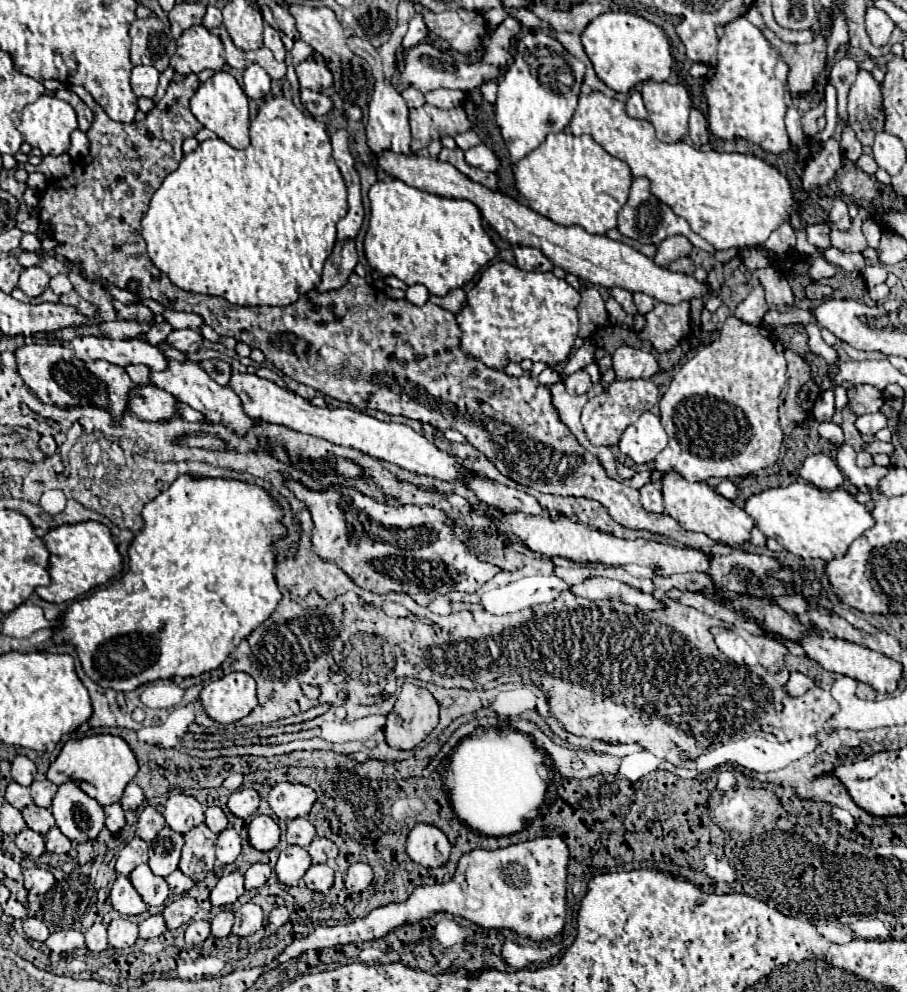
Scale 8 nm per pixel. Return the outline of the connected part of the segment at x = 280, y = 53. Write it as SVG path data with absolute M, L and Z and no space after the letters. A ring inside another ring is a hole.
M265 26L265 32L263 32L263 42L265 46L275 54L277 60L285 60L285 46L283 46L283 40L281 40L281 34L273 28L273 26Z

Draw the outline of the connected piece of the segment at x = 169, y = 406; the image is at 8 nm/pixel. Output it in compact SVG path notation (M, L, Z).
M137 384L131 388L131 394L127 398L129 402L129 410L141 418L141 420L169 420L171 416L175 416L175 404L177 400L153 386L153 384Z

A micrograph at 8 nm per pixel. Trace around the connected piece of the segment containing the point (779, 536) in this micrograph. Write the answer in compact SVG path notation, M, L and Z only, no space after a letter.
M795 482L787 488L771 488L747 500L745 512L755 520L757 528L775 538L791 554L807 558L841 558L851 542L875 526L871 512L843 488L819 490L809 482Z

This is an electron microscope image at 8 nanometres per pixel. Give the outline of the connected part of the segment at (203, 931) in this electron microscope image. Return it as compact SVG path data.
M197 920L197 922L191 922L185 930L185 942L187 944L199 944L203 942L211 932L211 926L207 920Z

